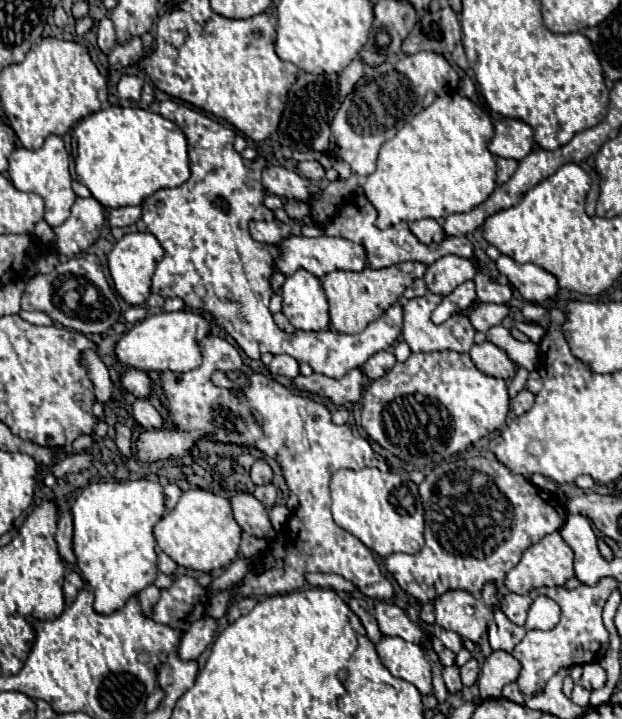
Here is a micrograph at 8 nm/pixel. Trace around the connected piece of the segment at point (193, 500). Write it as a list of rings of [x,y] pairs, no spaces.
[[[194,487],[182,493],[178,505],[158,521],[158,525],[154,527],[154,537],[158,547],[178,565],[186,569],[210,573],[228,567],[232,561],[238,559],[242,529],[234,521],[226,497]]]

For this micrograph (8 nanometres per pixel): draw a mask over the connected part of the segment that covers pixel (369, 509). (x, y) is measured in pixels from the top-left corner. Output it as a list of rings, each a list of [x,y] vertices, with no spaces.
[[[368,467],[360,471],[340,469],[332,475],[330,491],[334,521],[380,557],[392,553],[414,555],[424,545],[424,509],[416,483]]]

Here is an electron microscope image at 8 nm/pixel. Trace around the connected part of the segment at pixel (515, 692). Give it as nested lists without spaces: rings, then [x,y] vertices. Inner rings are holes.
[[[510,683],[510,685],[506,685],[504,689],[502,689],[502,697],[506,697],[506,699],[510,699],[510,701],[514,701],[514,703],[524,703],[526,701],[526,697],[520,693],[520,689],[518,689],[518,683]]]

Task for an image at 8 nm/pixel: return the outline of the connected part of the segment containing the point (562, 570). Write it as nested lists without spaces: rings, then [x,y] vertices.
[[[552,533],[546,535],[542,541],[538,541],[536,545],[528,547],[520,559],[520,563],[506,575],[504,585],[518,595],[526,595],[532,589],[540,589],[540,587],[554,587],[554,585],[566,585],[568,579],[574,577],[574,551],[568,547],[568,543],[560,537],[560,533]]]

